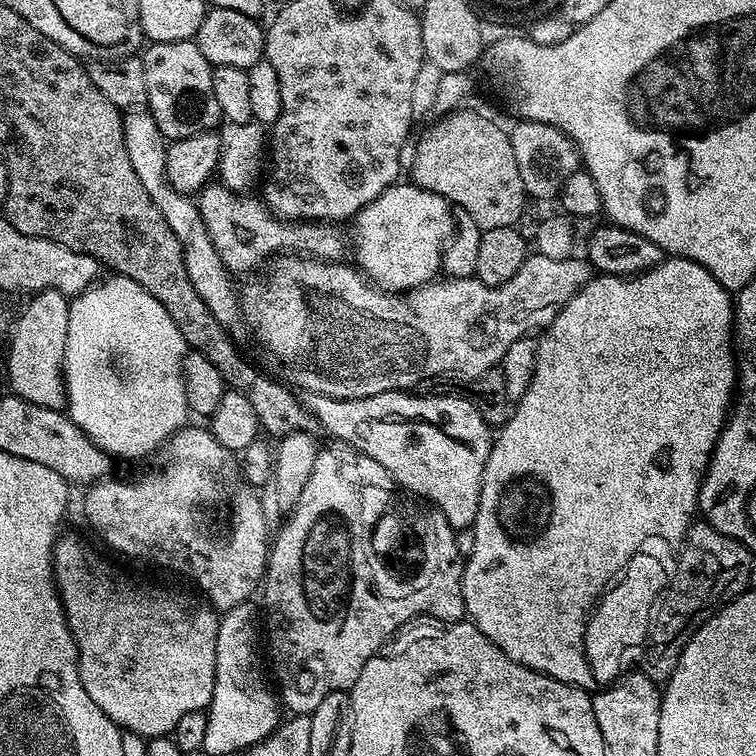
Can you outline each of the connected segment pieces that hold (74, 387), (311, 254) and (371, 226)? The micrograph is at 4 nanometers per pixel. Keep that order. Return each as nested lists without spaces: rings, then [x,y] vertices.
[[[109,277],[80,293],[68,306],[66,415],[109,456],[136,460],[159,449],[189,423],[184,355],[190,349],[158,298],[130,278]]]
[[[221,182],[205,184],[198,193],[198,203],[206,234],[210,234],[210,242],[214,242],[218,258],[222,258],[225,268],[232,274],[255,273],[277,254],[299,254],[314,260],[336,262],[346,252],[345,233],[343,236],[335,223],[282,220],[270,211],[263,199],[256,197],[255,200],[252,194],[237,194]]]
[[[397,182],[391,184],[377,200],[356,213],[350,227],[350,252],[356,255],[355,267],[377,288],[386,292],[409,292],[412,288],[420,288],[437,279],[441,271],[440,258],[444,255],[444,245],[454,231],[454,208],[445,196],[439,196],[437,192],[419,188],[411,182]]]

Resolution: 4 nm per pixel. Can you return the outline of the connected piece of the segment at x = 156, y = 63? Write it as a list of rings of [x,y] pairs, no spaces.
[[[195,39],[149,43],[143,49],[142,59],[146,70],[146,108],[152,113],[165,141],[182,140],[210,132],[217,127],[216,123],[221,123],[222,117],[212,85],[213,65],[202,58],[202,50],[198,50]]]

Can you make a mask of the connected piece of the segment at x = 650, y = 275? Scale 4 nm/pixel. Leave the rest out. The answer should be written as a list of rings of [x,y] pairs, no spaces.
[[[673,256],[665,258],[658,266],[654,266],[649,272],[641,272],[638,276],[593,275],[592,279],[582,286],[582,290],[578,290],[578,294],[574,294],[574,298],[570,298],[570,302],[566,302],[566,306],[562,306],[562,310],[556,315],[554,322],[548,325],[538,341],[537,365],[534,366],[534,376],[530,381],[529,389],[522,394],[520,400],[515,401],[508,420],[495,433],[492,449],[486,458],[486,470],[482,474],[478,514],[476,515],[476,523],[471,527],[474,532],[474,550],[464,561],[464,577],[461,579],[464,611],[467,619],[475,624],[478,630],[482,630],[482,634],[486,634],[486,638],[490,638],[490,642],[494,642],[494,646],[498,646],[498,650],[502,650],[514,662],[518,662],[535,672],[546,674],[558,682],[566,682],[570,686],[592,690],[597,687],[597,683],[591,674],[590,664],[584,653],[584,634],[590,623],[588,611],[593,611],[594,605],[600,600],[605,589],[620,576],[625,566],[627,566],[628,560],[645,547],[646,544],[644,543],[647,540],[652,540],[657,536],[660,540],[677,539],[676,541],[679,541],[692,527],[694,517],[697,515],[700,503],[700,484],[704,481],[704,471],[708,469],[708,459],[712,456],[712,451],[718,442],[721,430],[724,429],[724,422],[728,419],[729,411],[734,403],[734,393],[738,388],[738,373],[734,355],[734,300],[728,291],[717,282],[714,274],[710,274],[701,264],[693,260],[684,260],[681,256]]]

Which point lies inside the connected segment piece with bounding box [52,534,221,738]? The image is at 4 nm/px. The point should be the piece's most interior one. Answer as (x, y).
(146, 659)

